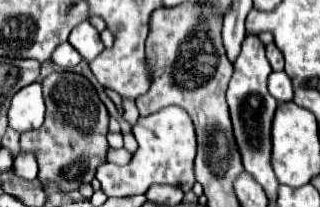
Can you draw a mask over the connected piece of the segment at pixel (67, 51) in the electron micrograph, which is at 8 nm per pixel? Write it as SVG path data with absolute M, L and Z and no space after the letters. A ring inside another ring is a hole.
M70 42L60 44L54 54L52 54L52 62L62 66L62 68L72 68L82 60L82 56L78 54L78 50L74 50L74 46L70 46Z

